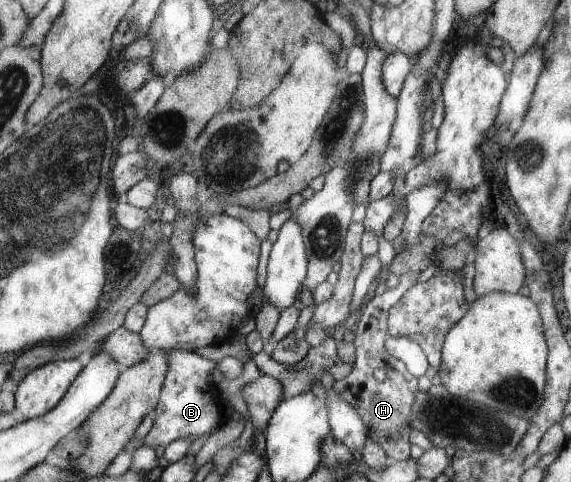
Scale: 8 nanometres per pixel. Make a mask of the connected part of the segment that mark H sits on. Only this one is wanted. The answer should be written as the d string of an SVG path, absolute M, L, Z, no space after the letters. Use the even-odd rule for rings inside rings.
M409 272L398 277L399 284L395 289L384 291L381 295L370 295L366 298L365 307L351 330L354 334L354 360L351 371L341 379L334 380L332 388L338 392L348 404L355 406L358 416L363 422L367 435L371 441L379 444L389 461L400 462L409 458L409 430L410 405L417 387L417 378L409 373L405 364L386 352L384 339L387 334L387 314L390 307L399 301L403 292L411 287L419 273ZM375 369L385 370L385 379L377 381L373 377Z

